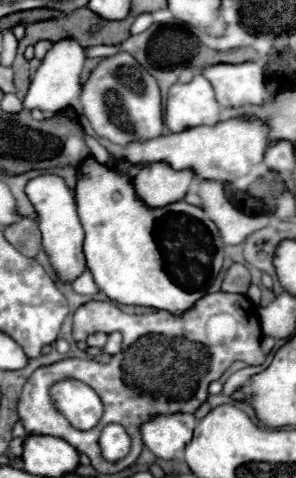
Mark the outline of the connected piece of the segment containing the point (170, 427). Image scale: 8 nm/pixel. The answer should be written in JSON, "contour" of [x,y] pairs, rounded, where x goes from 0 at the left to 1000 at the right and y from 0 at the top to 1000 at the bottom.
{"contour":[[[635,864],[534,868],[480,889],[486,931],[541,960],[581,964],[622,948],[622,935],[649,923],[662,872]]]}

